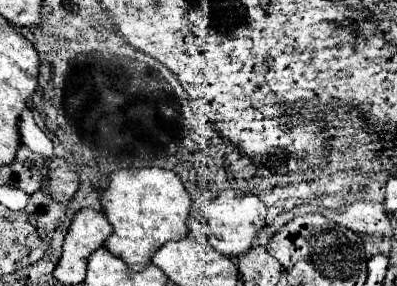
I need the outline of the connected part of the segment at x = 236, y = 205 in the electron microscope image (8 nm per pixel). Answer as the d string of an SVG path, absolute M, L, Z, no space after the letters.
M222 191L204 211L204 219L206 219L206 235L210 239L210 243L224 255L228 257L240 257L244 253L250 251L252 241L258 233L258 229L266 223L266 205L262 203L262 199L254 193L248 191Z

